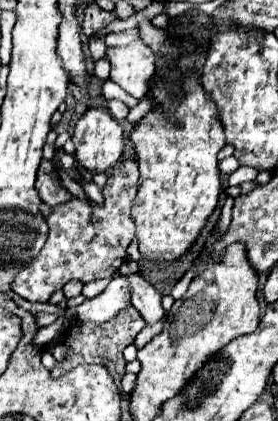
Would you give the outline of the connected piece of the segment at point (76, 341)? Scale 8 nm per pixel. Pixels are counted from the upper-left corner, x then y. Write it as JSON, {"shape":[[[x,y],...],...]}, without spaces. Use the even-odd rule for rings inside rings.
{"shape":[[[129,306],[125,308],[121,314],[117,314],[115,320],[109,320],[105,324],[91,324],[91,322],[71,322],[67,332],[65,332],[65,344],[69,346],[67,358],[63,362],[59,362],[51,372],[59,372],[65,374],[71,368],[75,368],[77,364],[105,364],[105,368],[109,368],[109,372],[113,374],[113,380],[117,386],[121,386],[121,378],[125,374],[125,358],[123,358],[123,348],[129,346],[135,336],[145,328],[145,322],[141,318],[141,314]]]}

